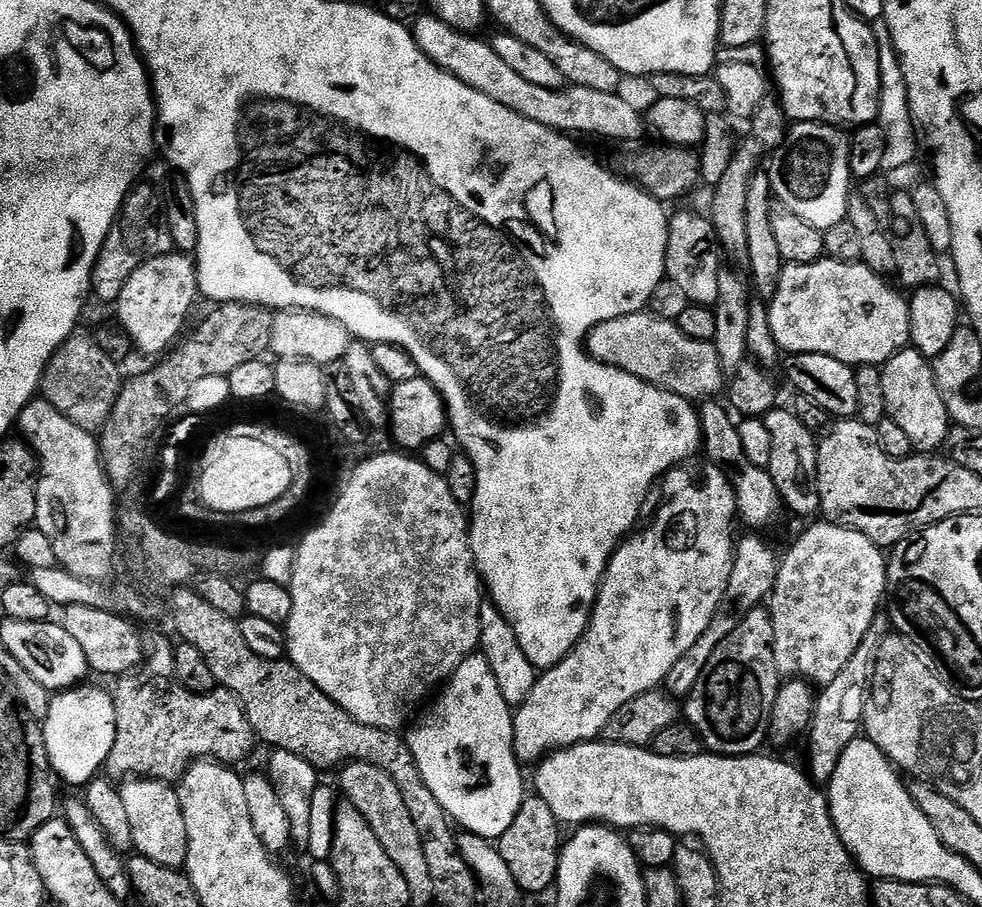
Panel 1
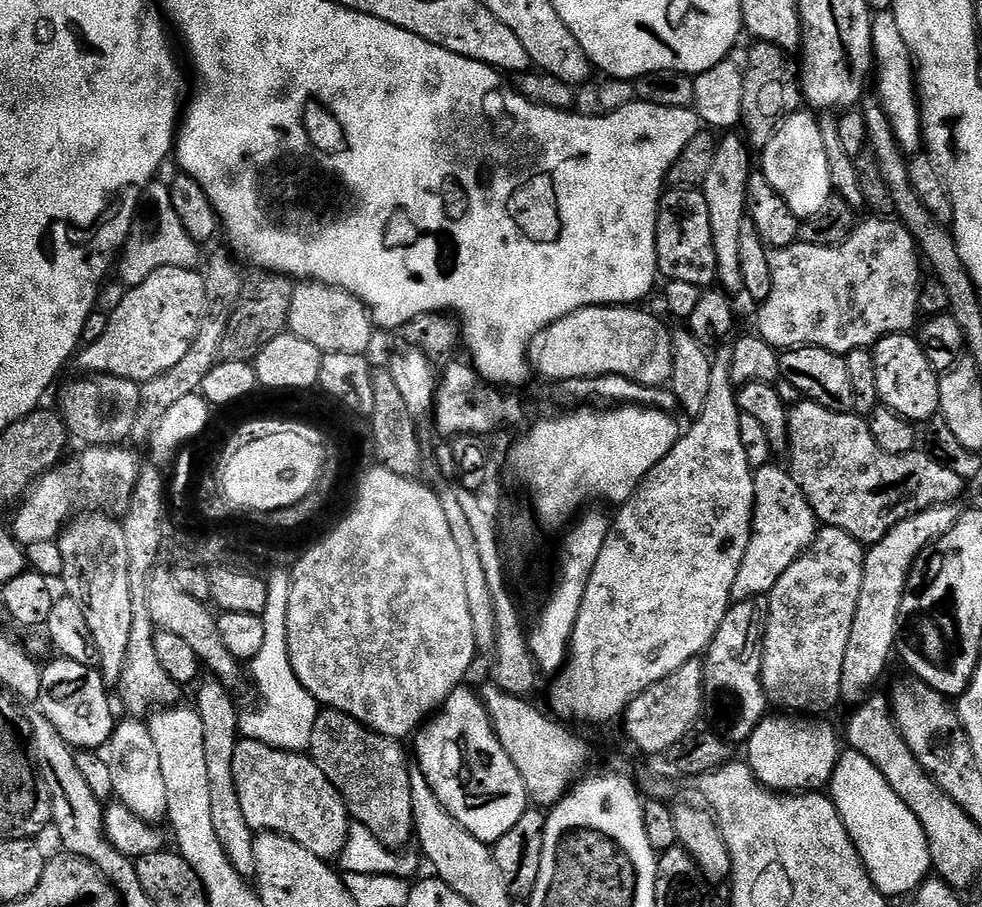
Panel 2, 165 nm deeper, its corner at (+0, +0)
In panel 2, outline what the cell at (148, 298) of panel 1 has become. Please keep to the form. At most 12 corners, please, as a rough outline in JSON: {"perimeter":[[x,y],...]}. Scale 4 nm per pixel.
{"perimeter":[[166,266],[125,291],[83,371],[137,382],[194,342],[204,277]]}

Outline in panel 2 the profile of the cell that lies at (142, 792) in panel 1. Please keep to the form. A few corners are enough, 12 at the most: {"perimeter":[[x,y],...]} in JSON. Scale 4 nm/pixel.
{"perimeter":[[124,718],[98,749],[115,799],[148,825],[168,815],[154,738]]}

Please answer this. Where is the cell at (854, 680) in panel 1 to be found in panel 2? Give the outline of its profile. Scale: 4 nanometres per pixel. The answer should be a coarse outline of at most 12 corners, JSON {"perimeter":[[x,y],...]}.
{"perimeter":[[959,503],[898,522],[865,551],[840,699],[861,703],[896,652],[908,575]]}

